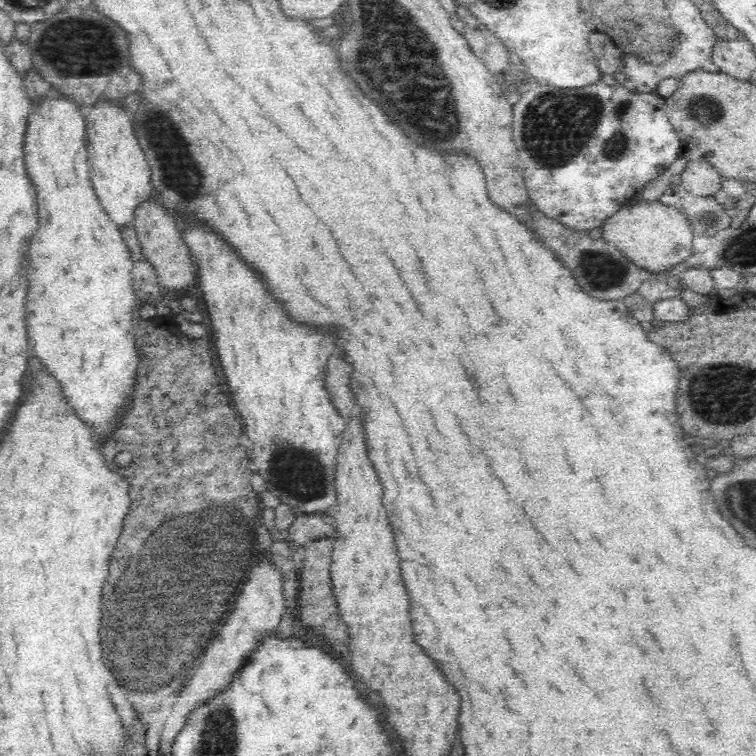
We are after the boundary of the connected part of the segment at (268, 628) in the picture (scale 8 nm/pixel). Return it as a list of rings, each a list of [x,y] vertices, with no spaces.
[[[269,560],[268,563],[260,562],[249,573],[249,579],[233,605],[230,616],[226,617],[225,623],[221,625],[220,632],[217,632],[212,644],[208,645],[200,664],[190,674],[182,690],[179,690],[170,708],[170,716],[166,718],[162,734],[180,734],[180,730],[187,723],[188,715],[206,706],[213,698],[219,697],[219,694],[232,684],[237,672],[251,660],[253,652],[265,645],[269,638],[276,636],[284,610],[282,579],[278,571],[270,565]]]

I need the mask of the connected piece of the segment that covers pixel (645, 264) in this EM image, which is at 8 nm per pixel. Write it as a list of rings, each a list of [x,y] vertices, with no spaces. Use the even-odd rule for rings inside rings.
[[[660,201],[639,202],[615,212],[601,226],[602,238],[624,254],[639,269],[656,276],[668,274],[676,265],[692,256],[694,232],[685,213],[676,207],[666,206]]]

